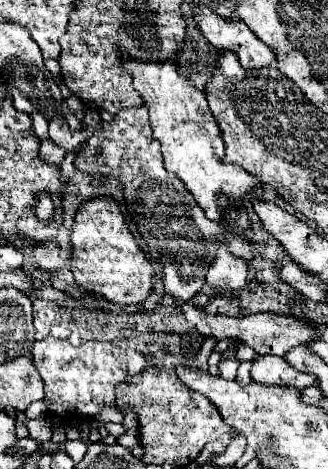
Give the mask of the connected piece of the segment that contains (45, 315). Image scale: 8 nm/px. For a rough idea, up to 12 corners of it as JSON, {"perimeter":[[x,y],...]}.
{"perimeter":[[33,302],[35,338],[49,334],[59,324],[59,304]]}

